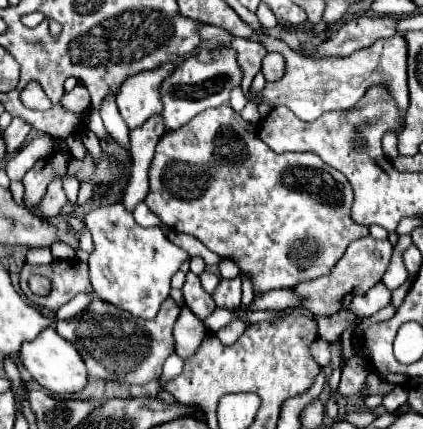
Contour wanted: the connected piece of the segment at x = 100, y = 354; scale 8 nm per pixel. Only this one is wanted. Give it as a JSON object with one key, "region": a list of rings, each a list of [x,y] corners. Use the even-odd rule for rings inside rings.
{"region":[[[98,297],[88,303],[88,307],[72,319],[58,321],[56,331],[70,341],[88,367],[90,379],[108,379],[108,381],[126,381],[130,385],[144,385],[152,379],[158,379],[166,357],[174,351],[172,327],[180,315],[180,307],[172,297],[168,297],[152,321],[138,319],[128,315]]]}

